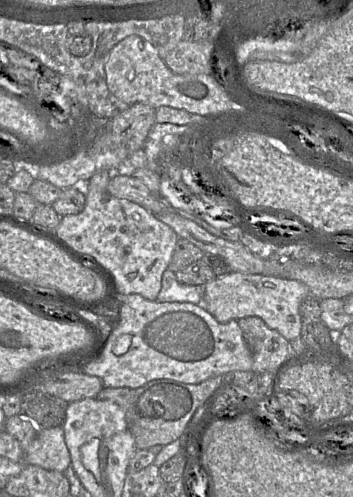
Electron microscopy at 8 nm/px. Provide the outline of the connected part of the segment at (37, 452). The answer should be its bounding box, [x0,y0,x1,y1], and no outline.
[24,426,71,472]

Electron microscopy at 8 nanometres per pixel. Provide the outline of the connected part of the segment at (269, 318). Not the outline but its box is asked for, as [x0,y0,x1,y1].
[203,272,311,341]

